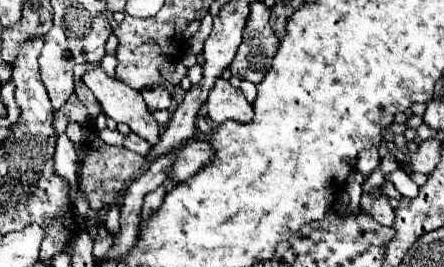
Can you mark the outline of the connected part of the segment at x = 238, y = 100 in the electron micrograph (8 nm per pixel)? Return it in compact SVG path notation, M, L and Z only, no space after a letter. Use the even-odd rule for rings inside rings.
M223 77L215 81L215 87L211 89L209 99L207 99L207 109L209 109L209 117L217 125L225 123L227 119L249 123L253 117L253 105L245 99L243 91L233 87Z

